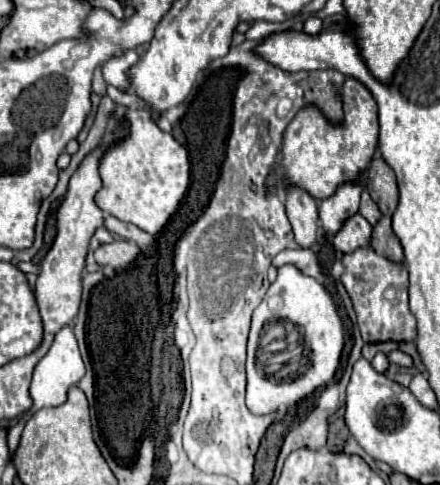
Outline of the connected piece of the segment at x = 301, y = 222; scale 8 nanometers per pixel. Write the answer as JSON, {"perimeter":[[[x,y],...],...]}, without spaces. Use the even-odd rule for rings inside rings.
{"perimeter":[[[285,189],[287,217],[293,225],[295,241],[301,249],[311,249],[317,241],[317,203],[301,189]]]}

